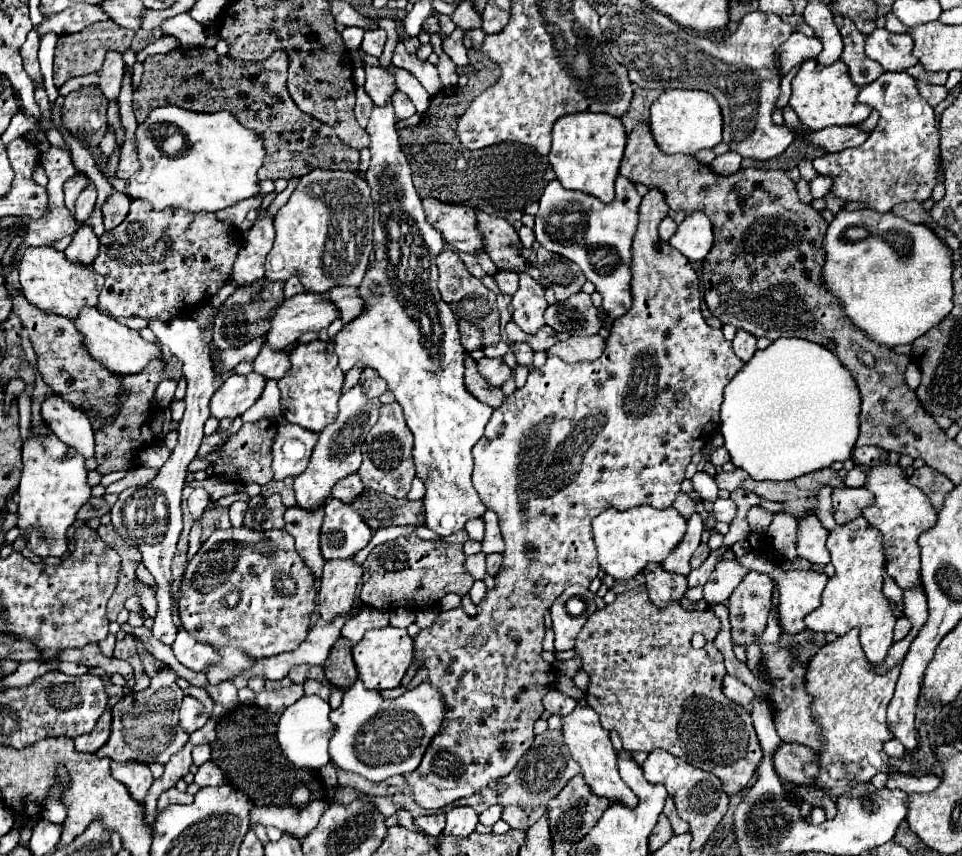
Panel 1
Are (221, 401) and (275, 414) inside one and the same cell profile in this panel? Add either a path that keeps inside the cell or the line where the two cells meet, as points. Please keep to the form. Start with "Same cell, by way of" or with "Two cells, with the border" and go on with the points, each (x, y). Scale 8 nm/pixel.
Two cells, with the border (241, 417), (260, 398), (267, 381)

